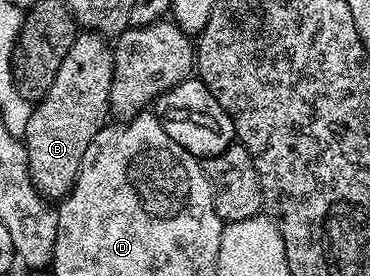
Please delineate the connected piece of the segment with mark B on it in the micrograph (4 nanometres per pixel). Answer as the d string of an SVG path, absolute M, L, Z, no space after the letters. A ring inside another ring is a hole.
M81 31L70 46L58 74L42 99L33 107L22 137L34 186L45 198L59 202L74 186L86 146L109 123L110 82L114 78L114 48L98 32Z

